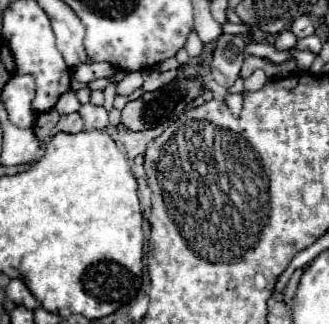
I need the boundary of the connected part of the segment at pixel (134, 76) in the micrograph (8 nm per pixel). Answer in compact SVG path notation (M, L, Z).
M137 71L137 73L129 73L119 85L117 85L117 93L119 95L129 95L133 93L135 89L139 89L143 83L143 75Z

